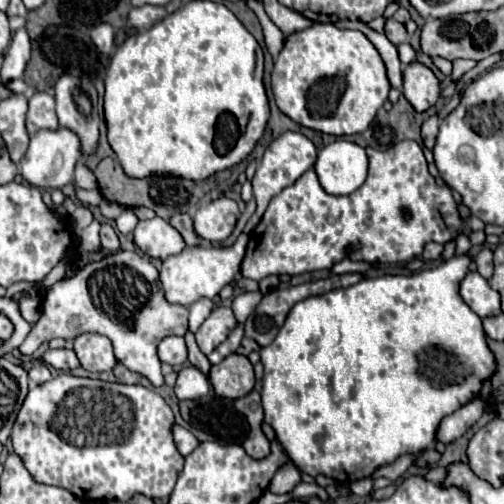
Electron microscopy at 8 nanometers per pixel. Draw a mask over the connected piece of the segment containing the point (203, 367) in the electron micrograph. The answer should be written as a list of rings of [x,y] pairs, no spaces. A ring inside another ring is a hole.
[[[188,331],[186,335],[184,335],[184,339],[186,339],[186,347],[188,347],[188,361],[194,365],[194,367],[198,367],[200,371],[204,371],[206,375],[208,375],[208,369],[210,369],[210,361],[206,359],[206,355],[200,351],[200,347],[196,345],[196,339],[194,339],[194,333]]]

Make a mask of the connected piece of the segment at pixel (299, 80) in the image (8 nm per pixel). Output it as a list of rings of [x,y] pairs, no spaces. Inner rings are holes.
[[[312,23],[302,31],[290,33],[272,69],[272,93],[278,109],[292,121],[328,135],[356,135],[366,131],[376,119],[378,109],[388,99],[388,91],[390,81],[376,47],[366,39],[366,35],[362,35],[362,31],[338,29],[334,23]]]

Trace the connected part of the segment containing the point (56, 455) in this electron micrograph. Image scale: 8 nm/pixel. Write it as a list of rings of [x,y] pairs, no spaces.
[[[58,375],[42,385],[30,387],[28,397],[26,397],[26,401],[18,413],[18,419],[14,423],[14,429],[12,429],[12,443],[14,443],[14,453],[18,453],[24,459],[26,469],[34,475],[34,479],[38,479],[40,483],[46,483],[46,485],[64,487],[82,501],[84,499],[116,499],[116,501],[126,503],[134,493],[144,493],[150,499],[168,499],[168,495],[172,493],[176,479],[184,467],[184,457],[180,455],[180,451],[174,445],[172,427],[174,427],[174,413],[168,407],[168,403],[164,401],[164,397],[160,397],[154,389],[148,389],[142,385],[106,383],[100,379],[82,379],[82,377],[74,377],[74,375]]]

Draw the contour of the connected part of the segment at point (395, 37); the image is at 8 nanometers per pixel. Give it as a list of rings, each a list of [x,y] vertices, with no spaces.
[[[388,19],[388,21],[386,21],[384,33],[386,33],[386,37],[388,37],[394,45],[400,45],[400,43],[406,43],[406,41],[408,41],[406,27],[404,27],[402,23],[398,23],[396,19]]]

